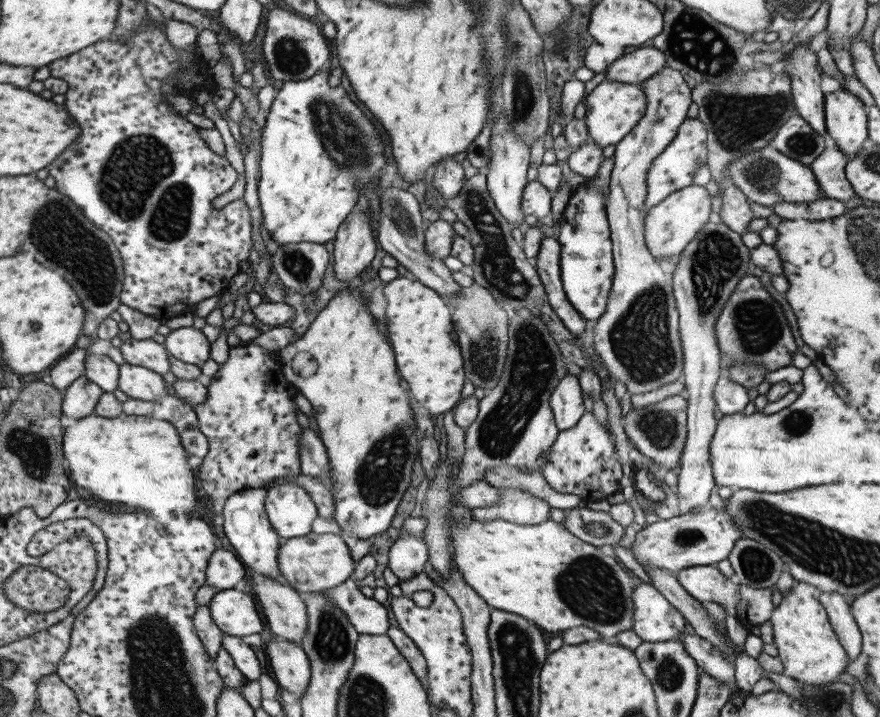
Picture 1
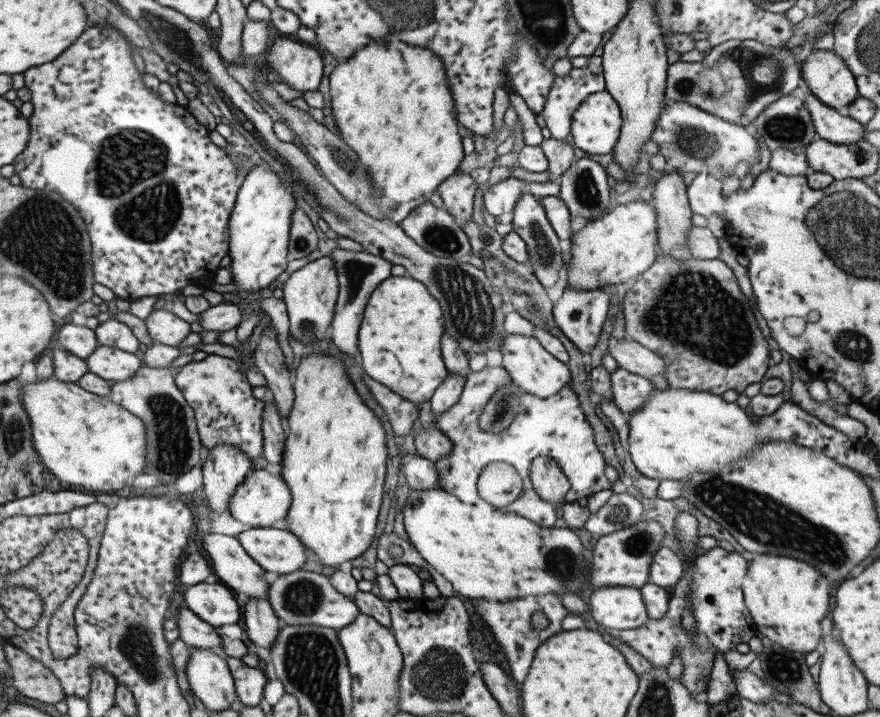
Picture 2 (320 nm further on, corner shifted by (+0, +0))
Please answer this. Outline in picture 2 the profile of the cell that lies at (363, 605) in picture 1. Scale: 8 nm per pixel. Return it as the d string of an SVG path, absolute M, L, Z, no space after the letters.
M303 569L280 574L268 586L267 596L275 616L282 625L313 624L323 628L338 630L353 622L353 619L359 613L352 599L344 596L344 594L339 594L333 588L327 576L307 572Z

